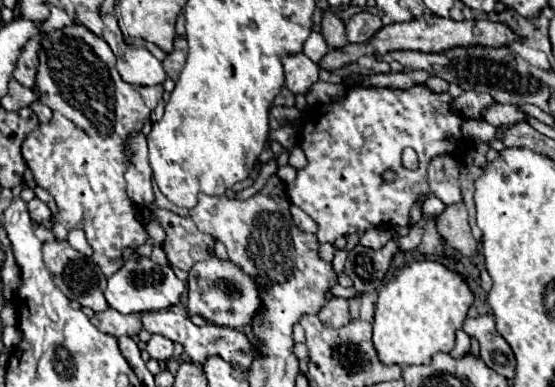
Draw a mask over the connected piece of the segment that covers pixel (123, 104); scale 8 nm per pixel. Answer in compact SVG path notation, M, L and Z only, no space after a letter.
M70 24L62 30L42 34L38 58L40 66L36 74L36 90L40 100L52 110L52 120L40 124L28 134L22 144L22 156L28 162L34 180L54 198L58 208L54 220L68 230L84 230L86 240L96 254L118 260L126 248L136 250L148 240L148 232L138 216L138 206L126 194L124 174L130 166L126 142L134 132L142 130L142 124L146 124L164 90L162 86L126 84L116 70L116 60L110 46L80 24Z

